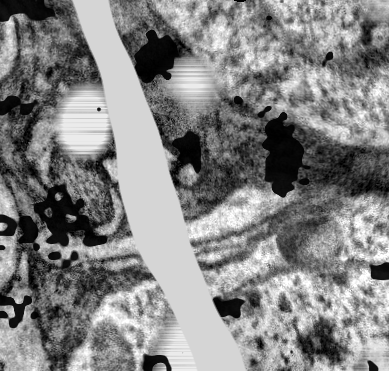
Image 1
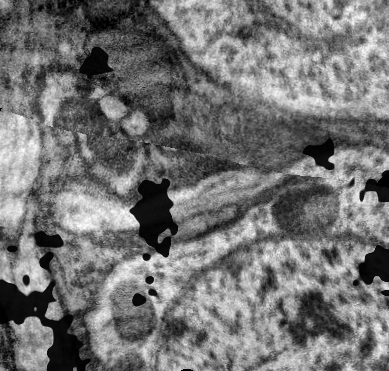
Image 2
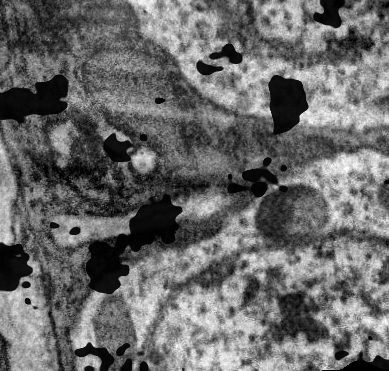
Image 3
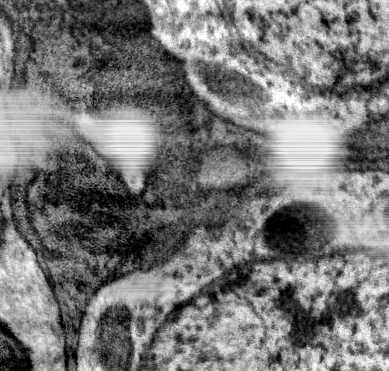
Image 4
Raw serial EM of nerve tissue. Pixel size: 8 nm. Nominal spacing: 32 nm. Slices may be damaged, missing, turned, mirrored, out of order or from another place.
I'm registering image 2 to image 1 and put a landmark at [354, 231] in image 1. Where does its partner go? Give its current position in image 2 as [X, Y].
[352, 205]

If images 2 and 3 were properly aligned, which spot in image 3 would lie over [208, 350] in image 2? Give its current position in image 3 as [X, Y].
[194, 366]

